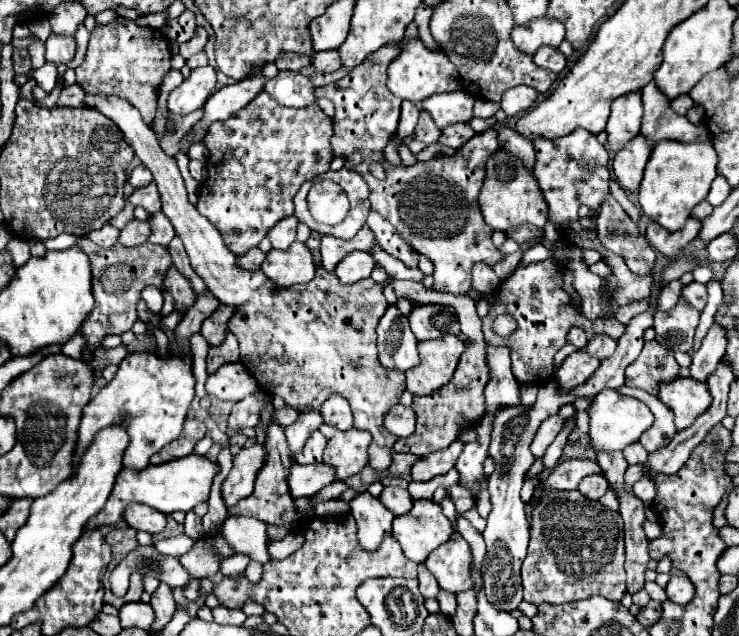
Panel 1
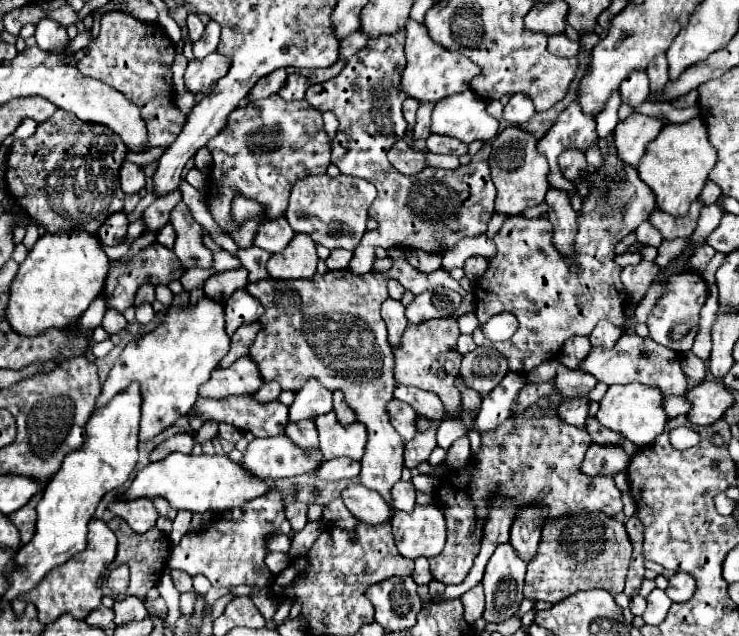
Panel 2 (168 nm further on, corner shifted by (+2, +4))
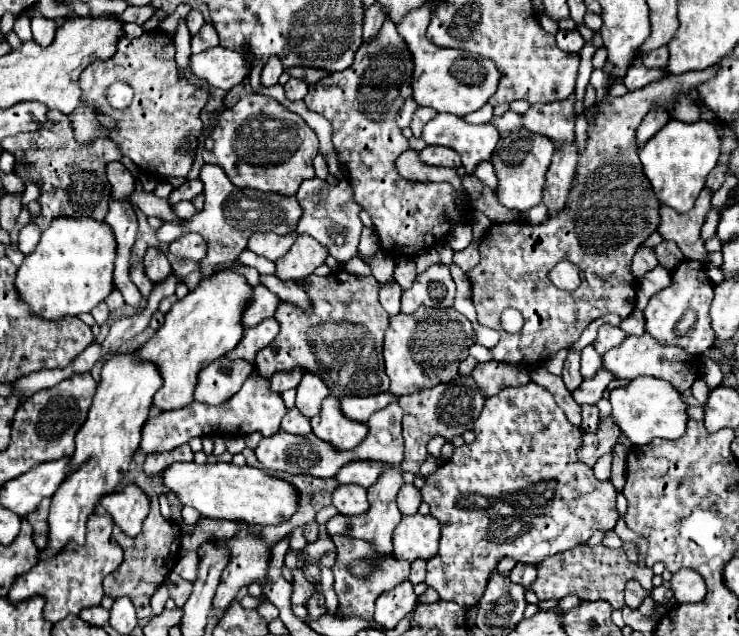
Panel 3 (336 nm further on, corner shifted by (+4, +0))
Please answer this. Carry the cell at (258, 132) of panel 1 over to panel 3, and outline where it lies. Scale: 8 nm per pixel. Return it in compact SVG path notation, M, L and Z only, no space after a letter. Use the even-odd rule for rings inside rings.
M253 93L241 97L235 107L223 111L219 123L205 141L203 159L205 163L219 165L237 187L295 195L301 181L315 177L313 159L317 151L317 133L297 113L291 113L271 97ZM259 159L265 159L265 165Z

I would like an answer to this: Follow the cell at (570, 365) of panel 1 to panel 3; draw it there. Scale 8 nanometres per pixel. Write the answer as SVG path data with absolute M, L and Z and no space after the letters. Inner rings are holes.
M645 333L641 337L627 337L623 341L623 345L607 351L603 355L603 367L611 369L619 379L629 379L629 381L637 379L641 375L665 379L671 385L675 385L675 389L679 389L681 393L687 391L693 385L693 381L701 375L701 359L699 357L691 357L689 353L685 353L679 347L661 343L655 337L651 337L649 333Z

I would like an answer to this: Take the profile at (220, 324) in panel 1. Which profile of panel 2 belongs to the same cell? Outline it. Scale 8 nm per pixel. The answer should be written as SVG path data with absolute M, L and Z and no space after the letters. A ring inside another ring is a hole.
M239 289L229 297L225 303L225 331L227 335L233 335L235 329L243 323L253 323L257 317L261 317L263 305L251 297L245 289Z

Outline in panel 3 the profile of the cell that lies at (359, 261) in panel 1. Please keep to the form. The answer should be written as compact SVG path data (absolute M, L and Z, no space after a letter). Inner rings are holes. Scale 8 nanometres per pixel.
M387 17L385 23L383 23L383 27L381 27L381 31L379 31L371 41L365 41L365 43L359 47L359 53L355 55L355 61L353 61L351 67L347 67L345 71L329 73L327 77L323 77L323 79L317 81L315 85L311 85L307 97L303 99L309 111L315 111L315 113L319 113L319 115L323 115L325 119L331 121L331 125L333 125L333 145L335 145L335 149L337 149L339 159L341 159L341 161L345 163L345 167L347 167L347 179L349 179L351 189L353 189L353 201L355 201L363 211L369 213L369 217L371 217L371 221L373 221L373 227L375 227L375 233L377 233L377 237L379 237L379 241L381 241L381 249L383 249L387 255L391 255L391 257L399 257L401 253L403 253L405 257L413 257L413 255L417 255L419 251L423 251L423 249L427 249L427 247L435 247L437 243L443 243L443 241L447 239L447 235L451 233L451 229L453 229L457 223L463 223L463 221L465 221L465 219L463 219L463 211L465 211L465 209L459 207L459 205L455 205L455 191L453 191L453 187L451 187L449 183L415 183L415 181L403 179L403 177L397 173L395 161L397 161L397 157L399 157L403 151L407 151L407 139L401 135L401 129L399 129L399 125L395 123L395 115L397 115L397 109L403 105L403 101L405 101L407 97L411 97L411 77L413 77L413 57L411 57L411 51L407 49L403 37L397 33L395 23Z

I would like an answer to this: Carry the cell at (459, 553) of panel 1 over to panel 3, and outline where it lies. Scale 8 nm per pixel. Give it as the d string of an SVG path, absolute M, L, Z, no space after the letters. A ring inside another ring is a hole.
M527 383L527 385L521 385L519 389L503 389L503 393L497 393L495 397L487 399L487 405L483 409L483 413L479 415L479 419L475 421L475 441L473 443L465 443L461 447L455 449L453 457L445 463L441 463L431 475L425 477L425 485L421 487L421 495L423 495L423 501L429 503L431 507L431 515L441 523L441 539L439 539L439 551L433 559L427 561L427 579L425 583L429 587L433 587L439 597L443 601L453 601L465 609L473 607L479 603L479 599L483 597L485 593L485 587L487 587L487 581L491 579L493 571L497 569L499 561L503 557L509 557L517 563L533 563L533 565L539 565L545 557L553 557L557 553L563 553L567 549L573 549L577 545L581 545L583 541L587 541L595 531L609 531L615 527L617 523L617 509L615 509L615 489L609 481L597 481L595 475L593 475L593 469L583 465L579 459L577 459L577 449L579 449L579 441L581 441L581 429L575 429L569 425L563 409L559 409L559 405L555 403L555 399L551 397L551 393L547 393L547 389L535 385L535 383Z

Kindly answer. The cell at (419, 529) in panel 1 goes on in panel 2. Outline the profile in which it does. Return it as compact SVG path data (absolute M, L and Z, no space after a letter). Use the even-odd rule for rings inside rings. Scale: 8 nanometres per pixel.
M415 505L411 513L397 511L391 517L395 545L407 559L433 557L445 547L447 527L437 505Z

